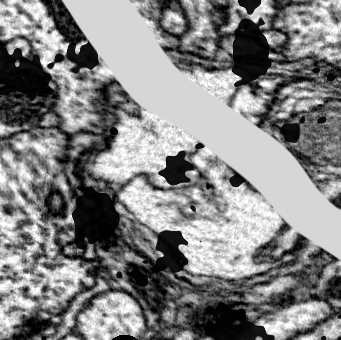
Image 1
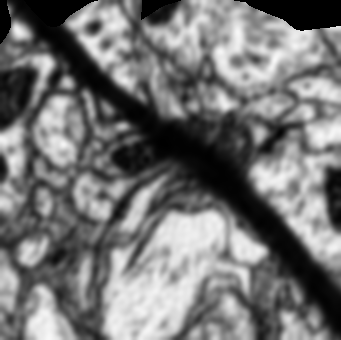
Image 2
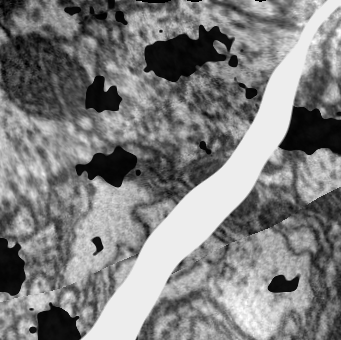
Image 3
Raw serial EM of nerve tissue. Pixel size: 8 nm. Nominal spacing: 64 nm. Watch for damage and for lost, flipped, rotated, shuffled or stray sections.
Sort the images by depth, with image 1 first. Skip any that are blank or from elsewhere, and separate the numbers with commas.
1, 3, 2

